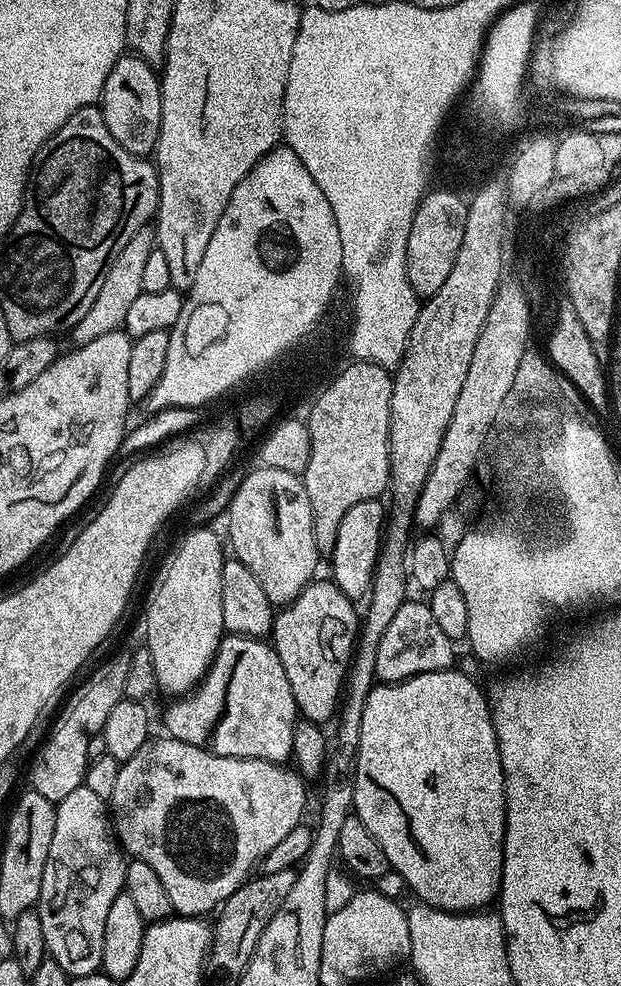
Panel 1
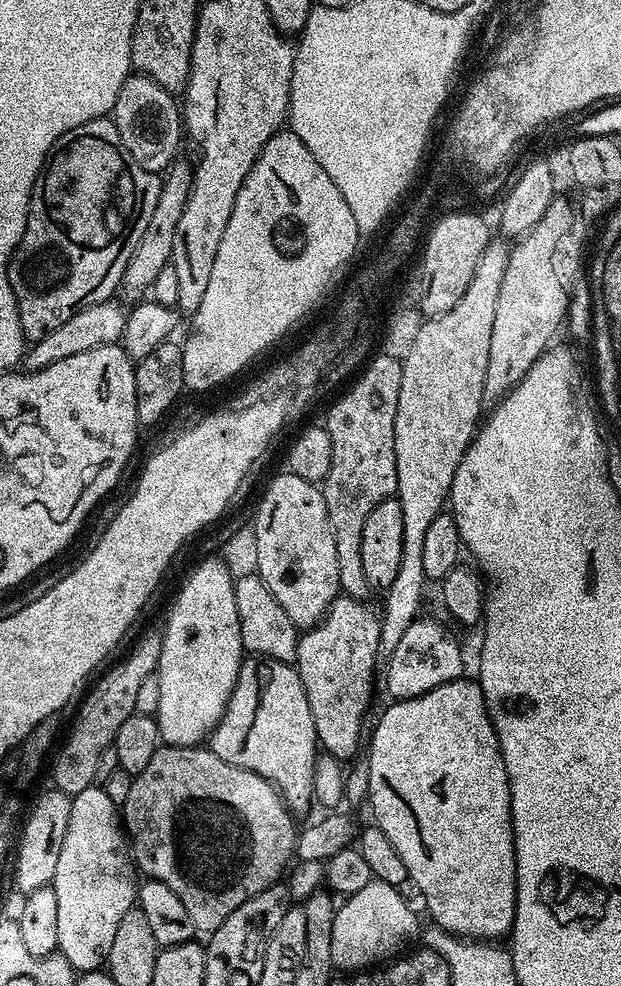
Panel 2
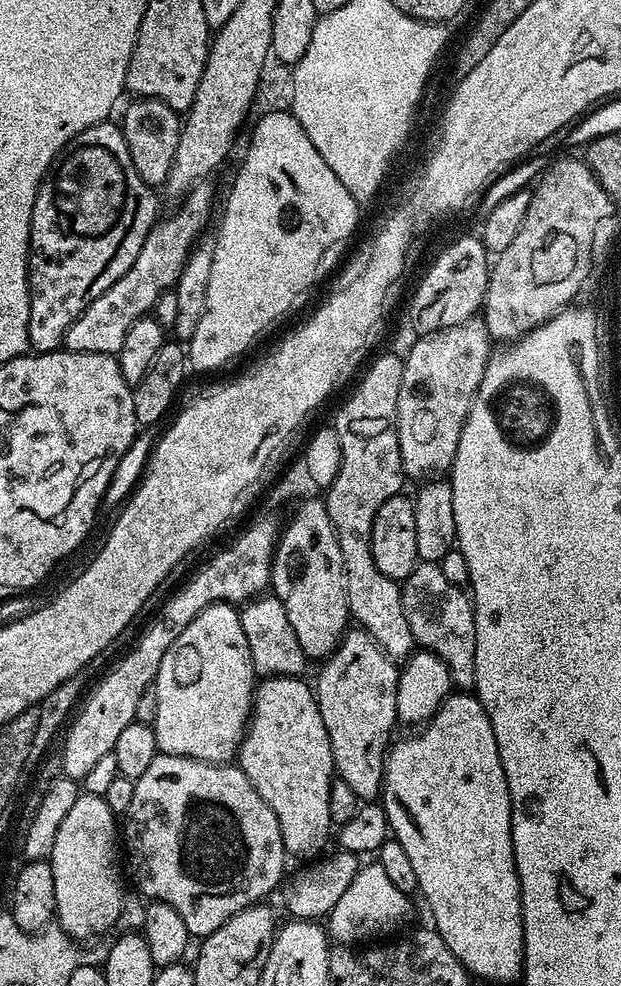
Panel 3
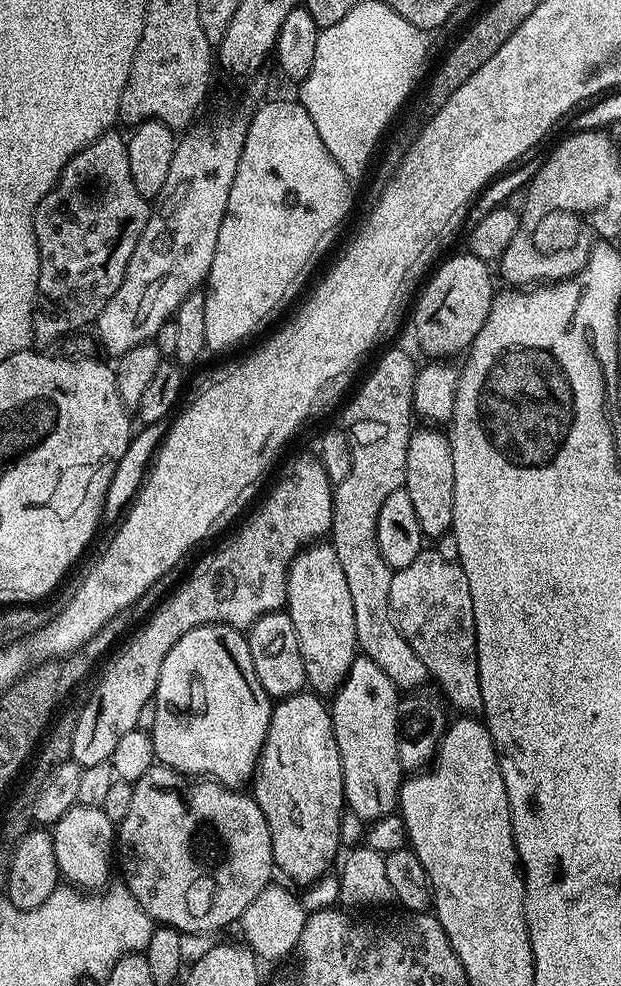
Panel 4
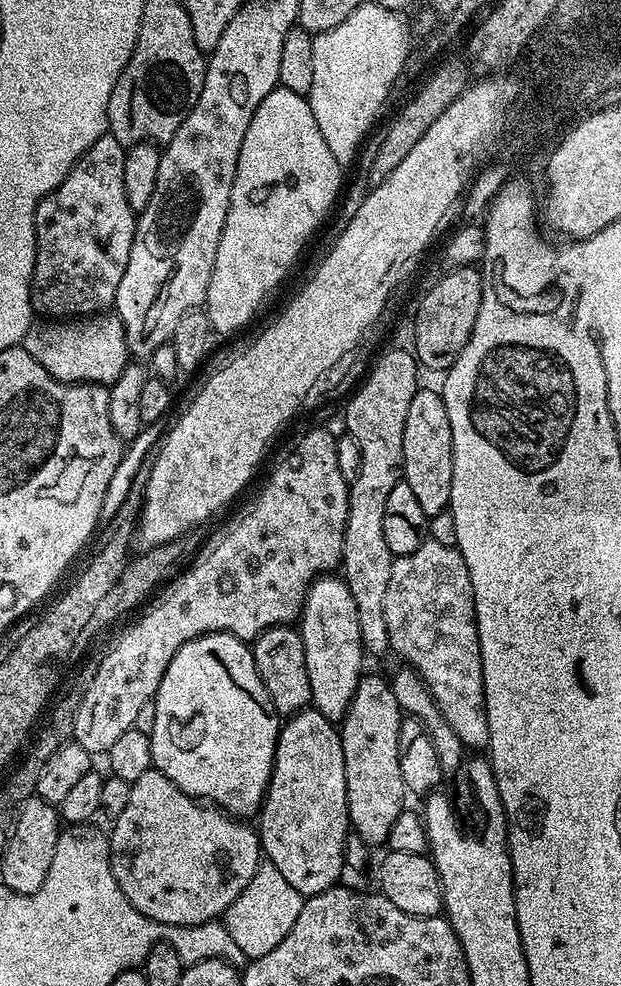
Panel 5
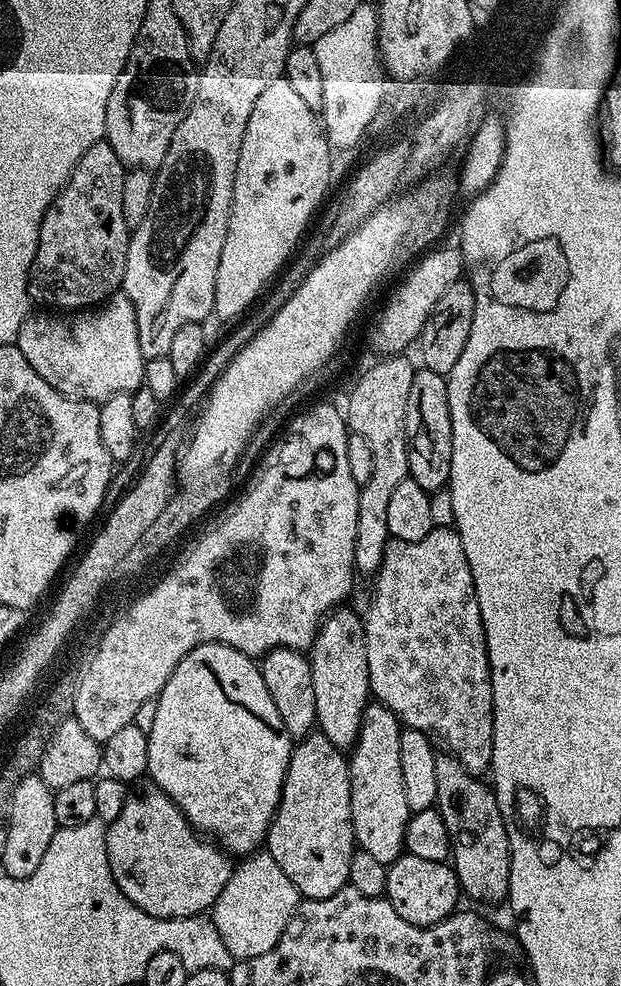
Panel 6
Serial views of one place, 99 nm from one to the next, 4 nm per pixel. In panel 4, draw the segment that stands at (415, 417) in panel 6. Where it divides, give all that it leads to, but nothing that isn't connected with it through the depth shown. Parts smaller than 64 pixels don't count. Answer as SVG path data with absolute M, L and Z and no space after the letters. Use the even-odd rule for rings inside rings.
M426 426L430 428L417 427L413 431L408 449L406 450L406 478L404 487L410 494L414 510L418 514L418 526L422 526L425 537L437 538L449 531L454 518L454 458L452 457L452 441L447 435L439 432L439 427Z

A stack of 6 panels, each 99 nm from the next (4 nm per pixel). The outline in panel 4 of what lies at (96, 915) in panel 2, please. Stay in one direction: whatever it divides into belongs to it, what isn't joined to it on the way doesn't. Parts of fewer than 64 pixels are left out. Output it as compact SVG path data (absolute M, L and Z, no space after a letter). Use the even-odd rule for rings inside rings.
M77 805L66 810L51 829L56 864L61 875L84 890L98 890L109 883L108 867L114 864L114 825L103 808Z

